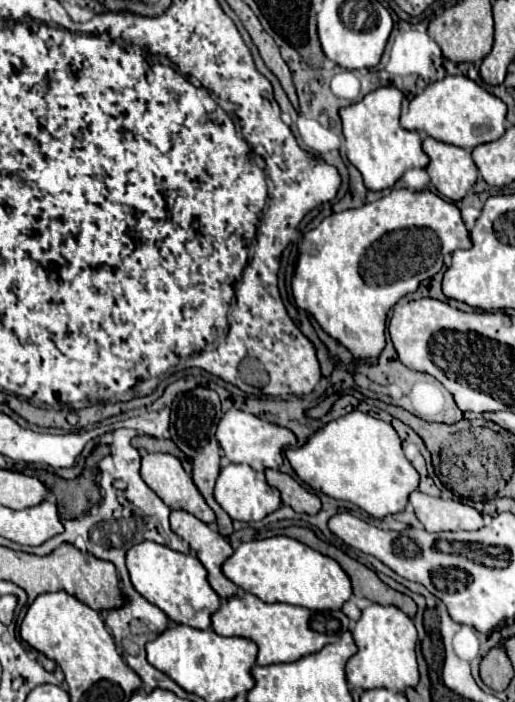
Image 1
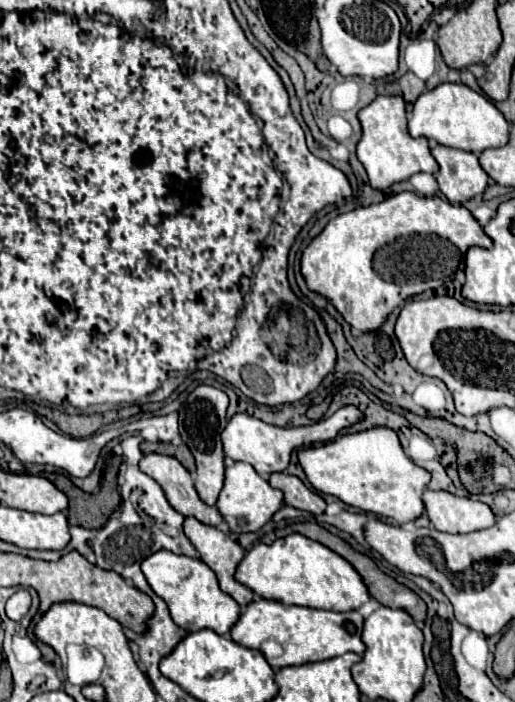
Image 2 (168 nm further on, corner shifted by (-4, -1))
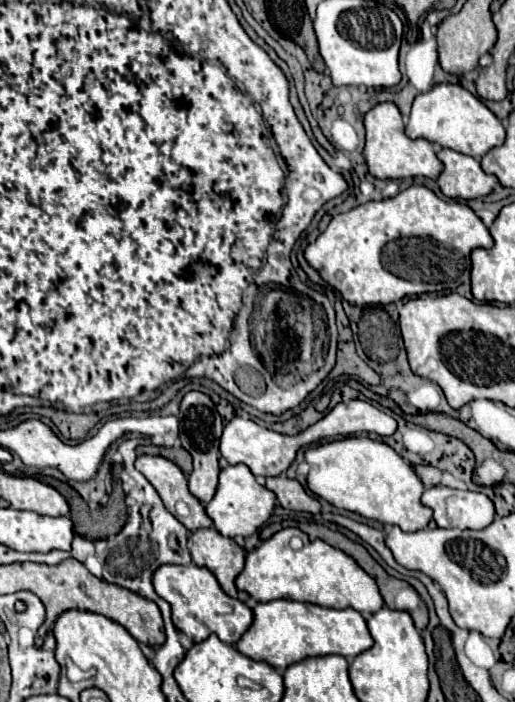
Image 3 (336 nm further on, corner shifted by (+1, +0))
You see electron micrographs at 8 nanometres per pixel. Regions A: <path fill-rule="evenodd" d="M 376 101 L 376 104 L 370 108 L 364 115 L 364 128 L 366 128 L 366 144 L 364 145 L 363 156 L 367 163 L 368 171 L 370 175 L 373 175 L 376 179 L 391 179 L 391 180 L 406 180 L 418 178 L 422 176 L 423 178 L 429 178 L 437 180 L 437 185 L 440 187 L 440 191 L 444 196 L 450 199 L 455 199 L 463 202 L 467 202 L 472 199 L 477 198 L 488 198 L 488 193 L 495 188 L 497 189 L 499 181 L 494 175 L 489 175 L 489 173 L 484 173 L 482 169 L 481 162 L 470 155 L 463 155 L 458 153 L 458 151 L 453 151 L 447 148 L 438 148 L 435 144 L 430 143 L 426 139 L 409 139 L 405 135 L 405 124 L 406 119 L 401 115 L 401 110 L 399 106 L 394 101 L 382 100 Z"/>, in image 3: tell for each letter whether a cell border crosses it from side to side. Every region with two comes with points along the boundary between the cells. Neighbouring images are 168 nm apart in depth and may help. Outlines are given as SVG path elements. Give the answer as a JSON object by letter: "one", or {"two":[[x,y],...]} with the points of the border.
{"A":{"two":[[436,148],[437,158],[443,165],[442,170],[436,177],[437,179]]}}

